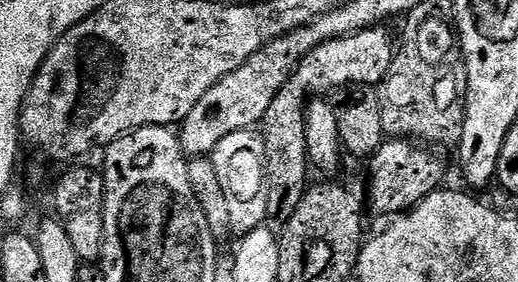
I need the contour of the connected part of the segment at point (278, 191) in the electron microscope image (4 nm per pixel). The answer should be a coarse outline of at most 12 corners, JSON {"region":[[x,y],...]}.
{"region":[[371,26],[310,52],[262,123],[268,217],[304,198],[306,107],[353,84],[379,87],[394,34]]}

